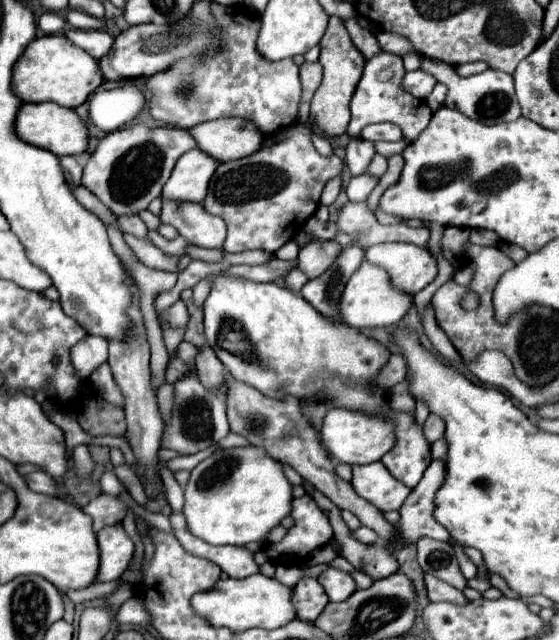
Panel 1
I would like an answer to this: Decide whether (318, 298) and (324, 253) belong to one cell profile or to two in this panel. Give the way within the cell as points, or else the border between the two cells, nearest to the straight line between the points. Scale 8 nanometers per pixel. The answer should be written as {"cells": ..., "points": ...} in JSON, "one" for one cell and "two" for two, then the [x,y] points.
{"cells":"two","points":[[309,280],[320,277],[322,273],[325,273],[329,266],[332,266],[333,262],[337,261],[343,248]]}

